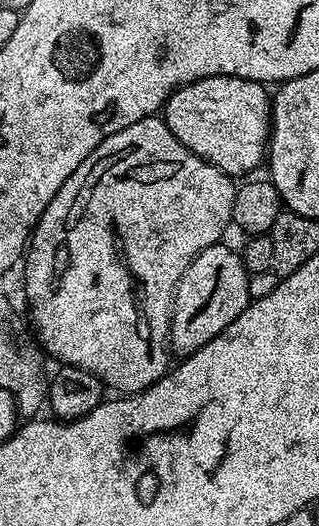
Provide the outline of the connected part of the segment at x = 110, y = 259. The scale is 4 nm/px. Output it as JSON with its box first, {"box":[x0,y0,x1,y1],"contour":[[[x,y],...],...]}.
{"box":[24,116,235,394],"contour":[[[161,116],[145,117],[140,123],[132,123],[132,127],[124,127],[124,131],[116,131],[52,195],[52,203],[40,215],[38,225],[30,235],[30,244],[24,254],[24,266],[26,265],[26,301],[30,304],[30,321],[34,324],[34,333],[42,344],[42,349],[50,357],[55,357],[62,365],[80,367],[102,380],[103,386],[110,385],[119,394],[139,393],[148,387],[152,387],[171,368],[172,350],[170,347],[170,316],[174,310],[174,296],[178,290],[180,279],[184,271],[208,247],[219,244],[226,233],[226,228],[231,228],[234,220],[234,190],[235,178],[230,174],[220,171],[212,163],[197,157],[172,131],[166,126]]]}

